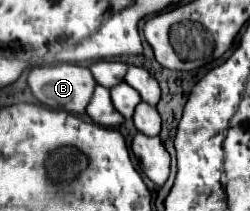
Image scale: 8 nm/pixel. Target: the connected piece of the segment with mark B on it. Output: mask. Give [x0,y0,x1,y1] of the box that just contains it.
[28,63,96,115]

